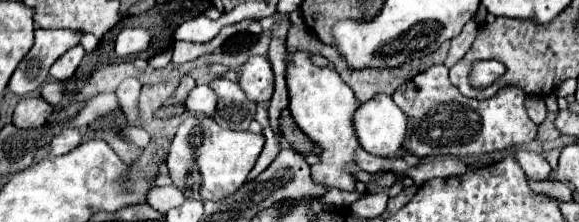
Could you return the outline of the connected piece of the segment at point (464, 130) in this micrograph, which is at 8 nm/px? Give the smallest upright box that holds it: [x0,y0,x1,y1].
[393,65,537,157]

